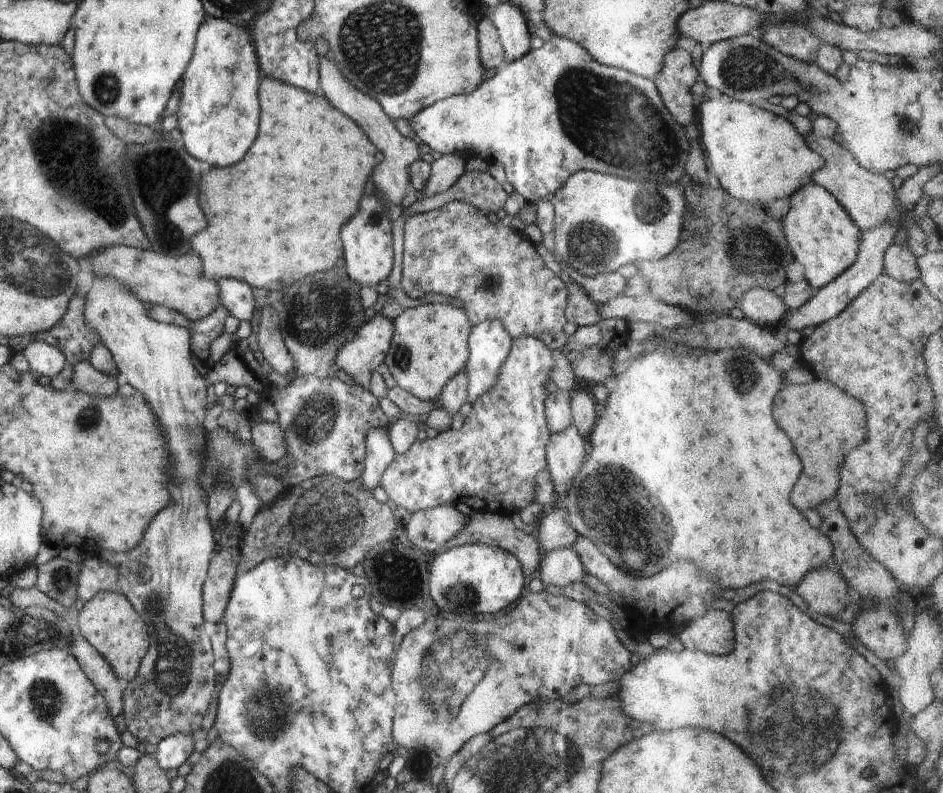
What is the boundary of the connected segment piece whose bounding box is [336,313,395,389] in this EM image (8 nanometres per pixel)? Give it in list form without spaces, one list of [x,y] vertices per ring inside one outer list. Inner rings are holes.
[[[381,313],[371,314],[356,336],[338,350],[338,368],[344,370],[354,384],[368,389],[371,374],[385,363],[394,334],[392,321]]]

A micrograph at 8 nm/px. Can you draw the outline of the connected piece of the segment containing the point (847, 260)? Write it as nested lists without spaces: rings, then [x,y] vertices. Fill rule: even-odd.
[[[804,183],[789,200],[790,210],[781,222],[794,261],[804,268],[804,276],[810,286],[823,288],[855,264],[862,232],[836,198],[818,184]]]

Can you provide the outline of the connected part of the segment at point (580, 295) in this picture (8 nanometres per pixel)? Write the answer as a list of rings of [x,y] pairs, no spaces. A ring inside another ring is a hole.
[[[576,283],[567,286],[566,321],[572,321],[578,327],[594,325],[603,317],[598,306],[586,295],[586,292]]]

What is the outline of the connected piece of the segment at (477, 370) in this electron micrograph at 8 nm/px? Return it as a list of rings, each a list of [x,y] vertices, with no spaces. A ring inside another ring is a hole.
[[[486,320],[470,330],[468,340],[469,358],[465,367],[465,376],[468,380],[468,403],[472,405],[496,385],[500,368],[508,359],[512,344],[513,339],[499,321]]]

